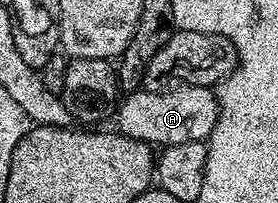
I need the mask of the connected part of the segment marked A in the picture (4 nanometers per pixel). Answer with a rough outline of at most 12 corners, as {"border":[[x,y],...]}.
{"border":[[207,85],[131,90],[114,113],[153,147],[207,142],[220,113]]}

